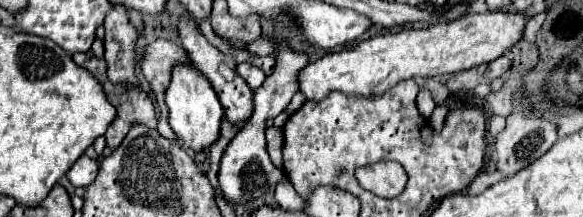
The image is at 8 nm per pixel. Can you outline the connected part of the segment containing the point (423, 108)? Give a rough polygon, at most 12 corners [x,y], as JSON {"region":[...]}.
{"region":[[427,89],[419,91],[417,107],[425,119],[431,117],[435,101]]}

